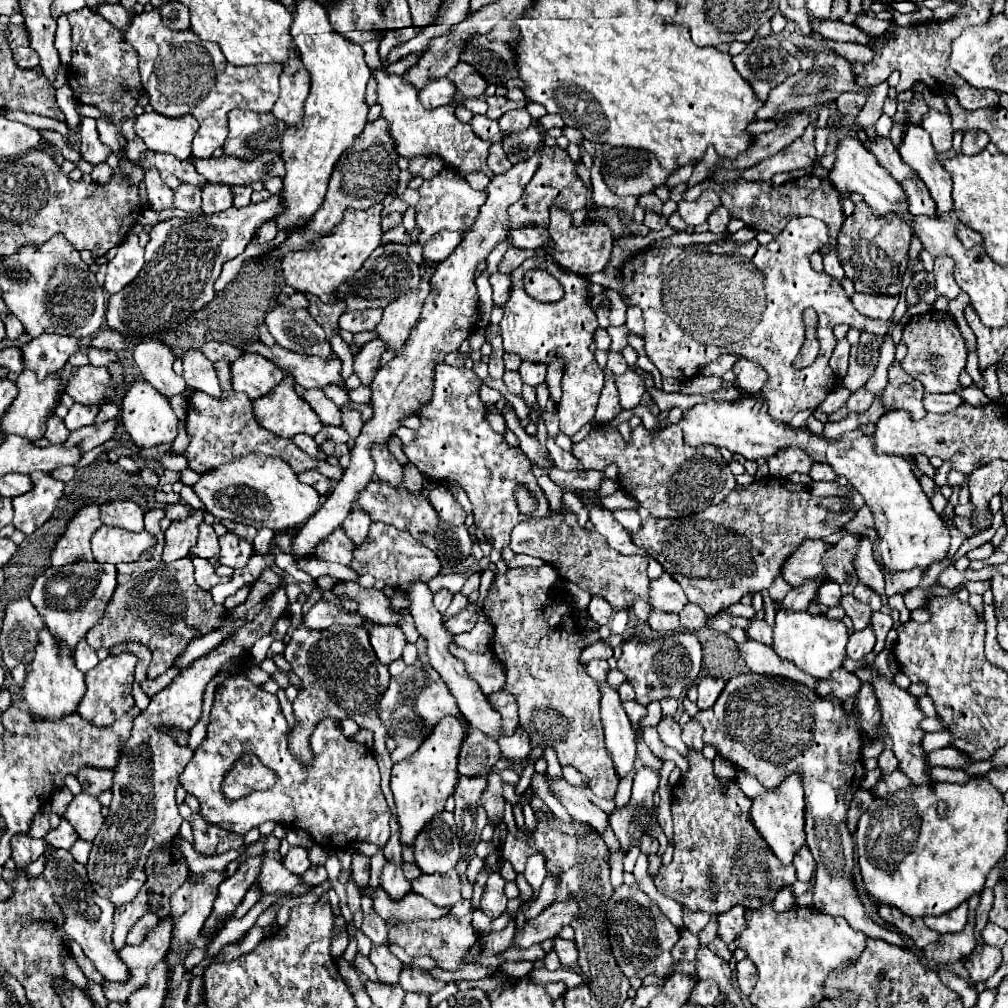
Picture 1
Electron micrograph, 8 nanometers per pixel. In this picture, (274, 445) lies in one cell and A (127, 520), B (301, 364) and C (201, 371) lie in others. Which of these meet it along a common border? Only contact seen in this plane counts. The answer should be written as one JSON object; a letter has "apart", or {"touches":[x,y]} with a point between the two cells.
{"A":"apart","B":"apart","C":{"touches":[219,385]}}

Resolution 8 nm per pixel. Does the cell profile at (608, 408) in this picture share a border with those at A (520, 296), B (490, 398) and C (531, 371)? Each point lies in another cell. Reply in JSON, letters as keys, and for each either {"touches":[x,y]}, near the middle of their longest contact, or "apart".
{"A":{"touches":[600,395]},"B":"apart","C":"apart"}

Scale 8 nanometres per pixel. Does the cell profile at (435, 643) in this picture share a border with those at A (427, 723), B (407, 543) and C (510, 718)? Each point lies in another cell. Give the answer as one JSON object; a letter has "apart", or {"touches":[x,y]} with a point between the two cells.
{"A":{"touches":[449,689]},"B":{"touches":[416,579]},"C":{"touches":[496,712]}}

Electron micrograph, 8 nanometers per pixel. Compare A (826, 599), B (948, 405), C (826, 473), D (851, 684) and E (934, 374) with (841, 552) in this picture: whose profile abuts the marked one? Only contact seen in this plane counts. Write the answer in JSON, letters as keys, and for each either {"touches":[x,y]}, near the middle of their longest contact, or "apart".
{"A":{"touches":[837,583]},"B":"apart","C":"apart","D":"apart","E":"apart"}

